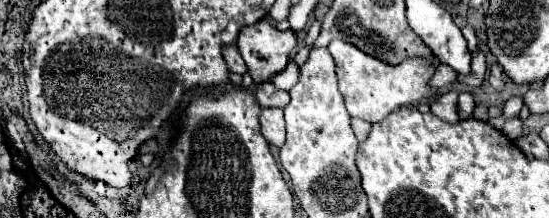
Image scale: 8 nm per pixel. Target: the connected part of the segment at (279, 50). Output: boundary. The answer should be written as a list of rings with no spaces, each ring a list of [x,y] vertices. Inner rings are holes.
[[[267,20],[243,28],[237,40],[237,48],[243,52],[243,60],[255,84],[269,82],[271,76],[279,74],[287,66],[295,46],[297,40],[291,30],[281,32]]]

